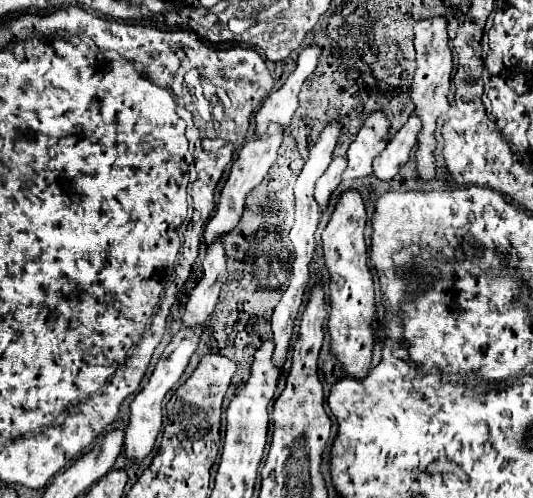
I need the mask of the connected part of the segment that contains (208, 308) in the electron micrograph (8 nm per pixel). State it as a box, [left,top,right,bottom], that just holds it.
[181,241,227,327]

